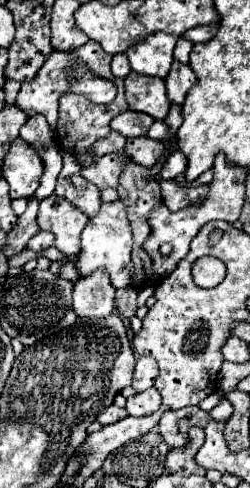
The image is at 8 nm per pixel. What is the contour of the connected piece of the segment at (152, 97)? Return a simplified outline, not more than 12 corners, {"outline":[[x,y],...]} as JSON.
{"outline":[[132,71],[124,79],[132,111],[166,119],[162,79]]}

